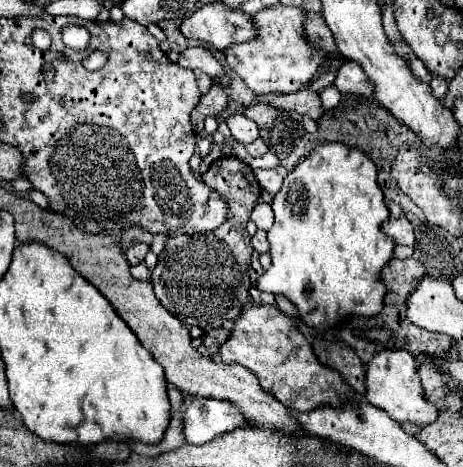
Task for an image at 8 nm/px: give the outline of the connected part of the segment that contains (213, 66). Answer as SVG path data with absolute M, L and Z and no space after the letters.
M192 46L192 48L186 48L178 62L178 66L182 68L190 68L190 70L202 70L206 72L208 76L218 76L218 74L224 74L224 68L222 64L202 46Z

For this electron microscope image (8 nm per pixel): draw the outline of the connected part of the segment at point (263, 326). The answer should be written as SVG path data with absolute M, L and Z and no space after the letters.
M248 306L248 308L244 308L242 314L234 320L230 338L220 346L220 358L224 364L236 362L236 364L246 366L252 374L256 374L260 386L290 410L310 412L322 404L332 404L332 406L340 404L340 394L336 390L338 380L334 382L334 378L342 378L342 376L336 370L330 370L328 366L324 366L316 360L308 340L304 338L304 334L300 334L296 322L292 318L288 318L286 314L282 314L276 306Z

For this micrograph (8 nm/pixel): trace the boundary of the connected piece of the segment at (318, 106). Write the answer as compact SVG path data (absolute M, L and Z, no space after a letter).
M302 88L298 92L294 92L294 94L288 94L288 96L274 94L270 98L270 104L276 109L295 110L300 115L307 114L312 120L316 120L316 122L320 122L322 116L326 114L326 110L322 108L322 102L320 102L318 94L314 94L310 88Z

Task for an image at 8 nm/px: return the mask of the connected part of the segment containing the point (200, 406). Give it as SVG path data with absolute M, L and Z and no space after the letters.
M194 396L184 416L184 434L190 444L206 444L218 436L248 426L250 422L242 416L236 404L214 398Z

